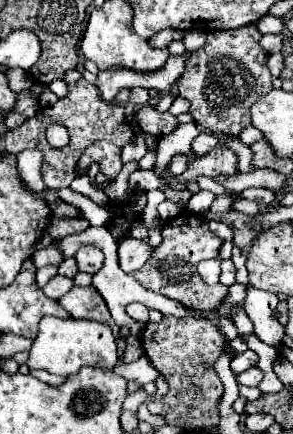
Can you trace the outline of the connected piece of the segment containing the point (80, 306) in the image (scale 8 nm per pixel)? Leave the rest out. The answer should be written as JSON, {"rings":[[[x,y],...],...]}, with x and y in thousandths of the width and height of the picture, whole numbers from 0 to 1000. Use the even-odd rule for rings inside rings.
{"rings":[[[253,659],[198,696],[246,733],[280,733],[280,737],[321,737],[321,742],[341,742],[341,747],[369,747],[389,776],[416,779],[410,756],[389,747],[348,682],[334,677],[334,668],[321,659]]]}

